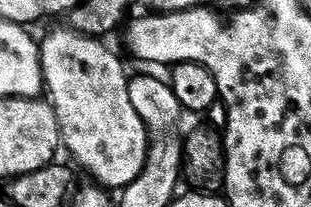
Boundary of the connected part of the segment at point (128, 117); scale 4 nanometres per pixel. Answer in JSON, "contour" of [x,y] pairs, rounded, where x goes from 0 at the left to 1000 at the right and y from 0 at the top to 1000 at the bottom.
{"contour":[[[180,135],[154,159],[141,184],[132,179],[125,198],[125,251],[132,261],[132,329],[135,372],[145,430],[154,449],[154,473],[174,517],[180,551],[186,643],[206,715],[219,715],[248,783],[270,802],[299,850],[293,850],[318,894],[363,908],[389,908],[412,894],[418,874],[431,870],[437,850],[460,821],[460,797],[469,783],[473,705],[479,696],[479,643],[469,633],[469,609],[450,570],[441,531],[424,512],[421,483],[412,473],[408,415],[415,406],[415,372],[408,348],[399,348],[399,319],[389,290],[328,208],[264,164],[251,164],[238,145],[219,135]]]}

